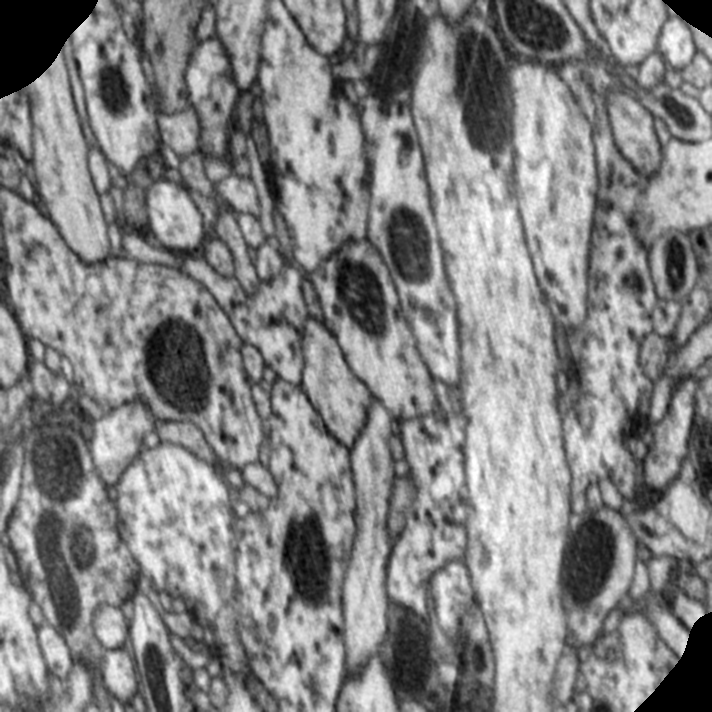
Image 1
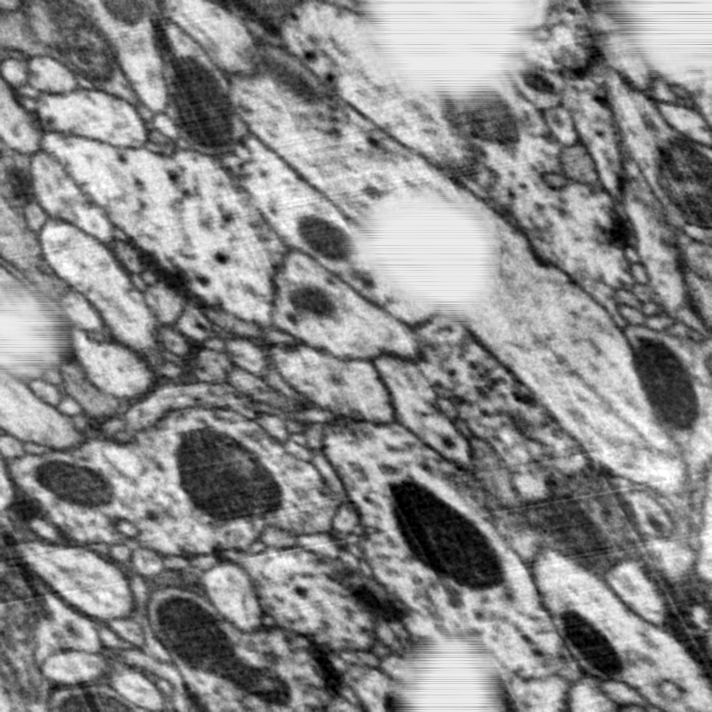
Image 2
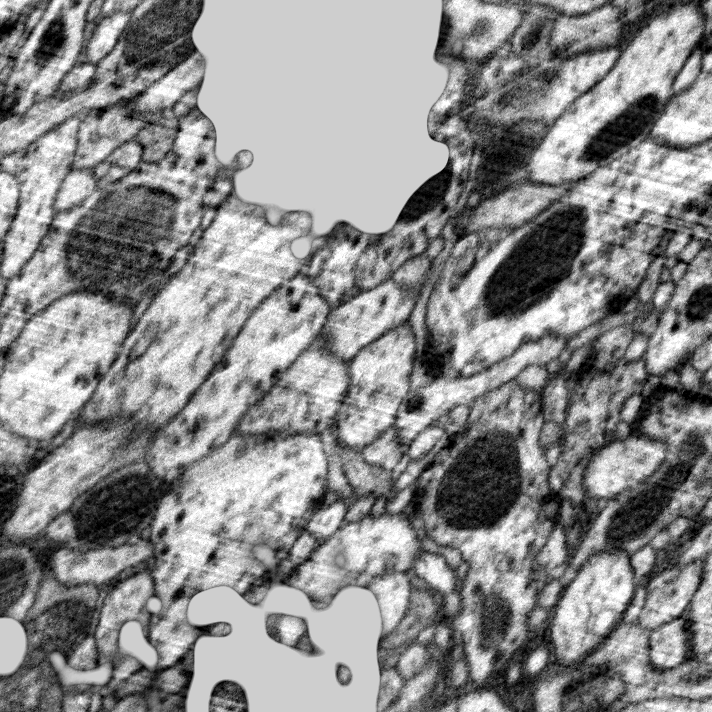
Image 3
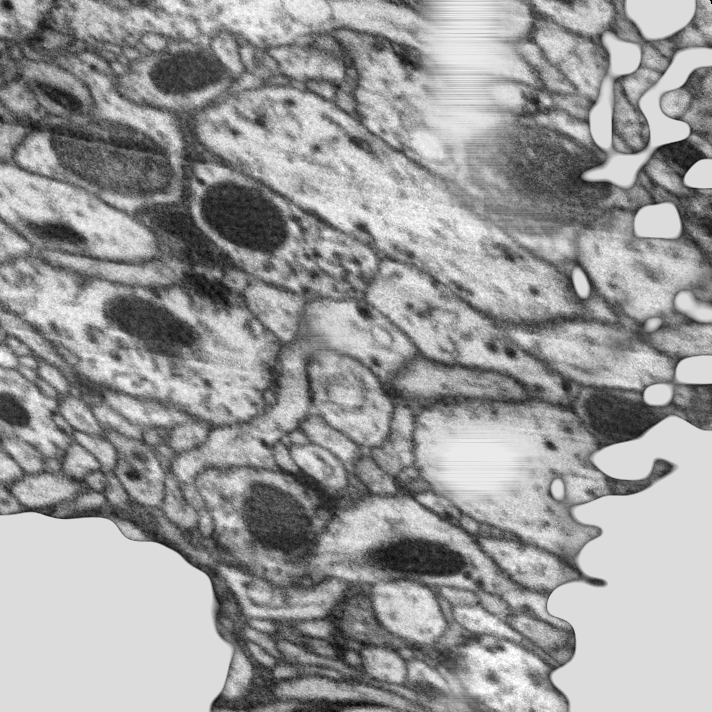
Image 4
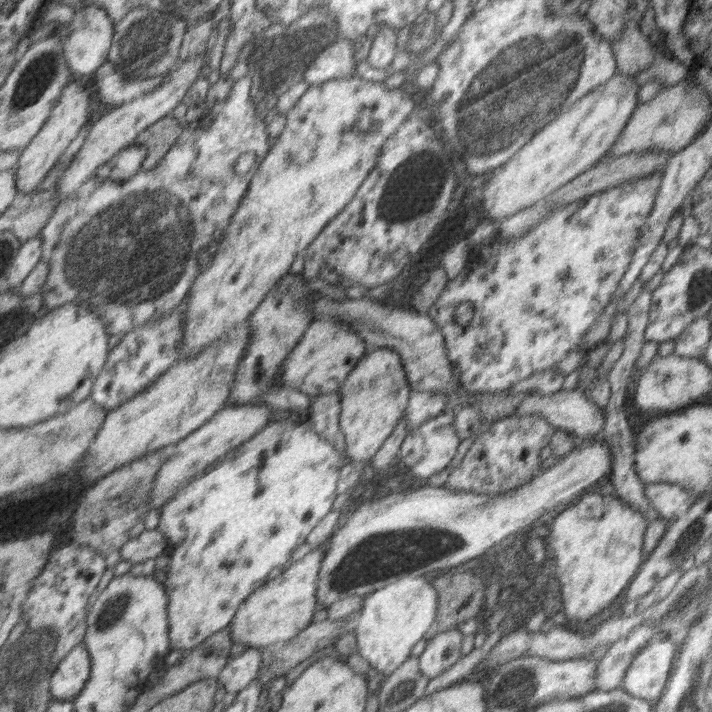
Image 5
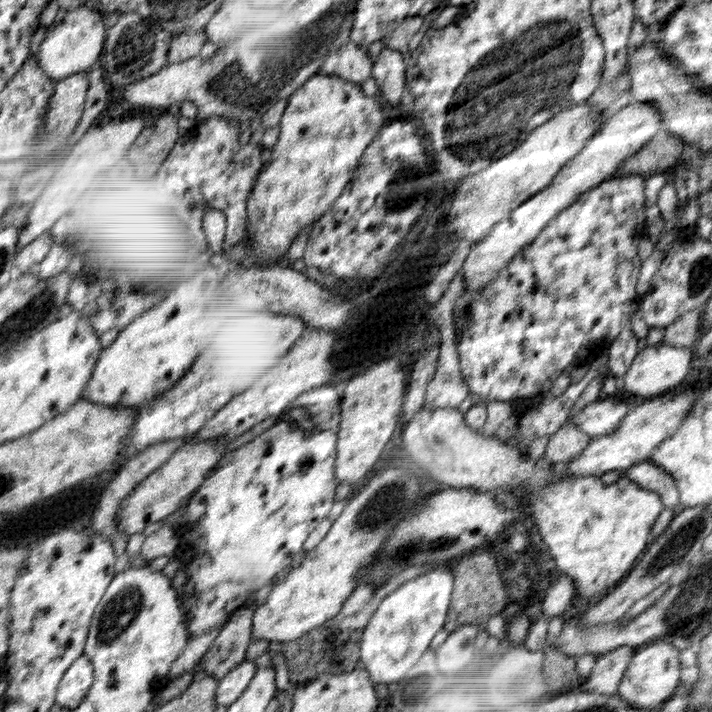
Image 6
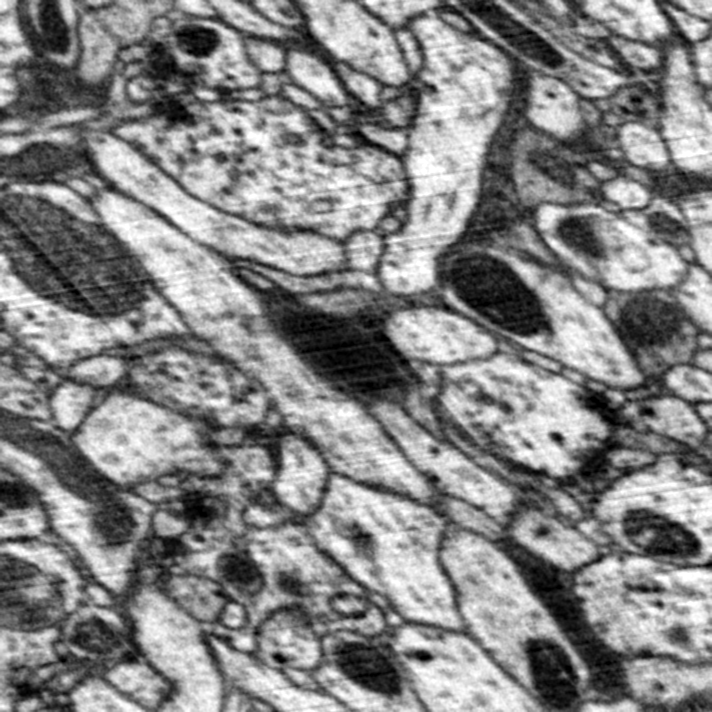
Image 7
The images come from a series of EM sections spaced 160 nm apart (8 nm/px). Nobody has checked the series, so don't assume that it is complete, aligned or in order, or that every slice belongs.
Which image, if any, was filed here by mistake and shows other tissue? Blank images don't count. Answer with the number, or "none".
none

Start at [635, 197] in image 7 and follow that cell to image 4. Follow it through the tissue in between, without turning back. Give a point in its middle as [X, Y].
[381, 664]

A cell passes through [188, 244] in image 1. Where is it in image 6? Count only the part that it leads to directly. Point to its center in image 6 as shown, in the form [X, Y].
[400, 632]

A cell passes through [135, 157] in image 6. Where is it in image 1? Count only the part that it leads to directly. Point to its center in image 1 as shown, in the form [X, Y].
[653, 354]

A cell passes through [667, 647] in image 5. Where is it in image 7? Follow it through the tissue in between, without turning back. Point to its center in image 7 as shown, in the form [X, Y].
[628, 9]

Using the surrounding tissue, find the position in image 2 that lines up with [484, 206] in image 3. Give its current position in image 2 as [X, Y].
[504, 487]

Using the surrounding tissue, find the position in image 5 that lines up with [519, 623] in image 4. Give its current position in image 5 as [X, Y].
[287, 662]

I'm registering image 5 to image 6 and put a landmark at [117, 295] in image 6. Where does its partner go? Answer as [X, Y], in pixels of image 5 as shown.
[118, 291]

